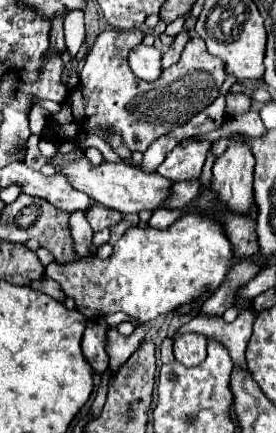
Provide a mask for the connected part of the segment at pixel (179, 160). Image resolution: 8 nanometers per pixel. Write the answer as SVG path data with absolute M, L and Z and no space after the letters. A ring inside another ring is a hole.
M183 141L179 143L165 161L157 167L157 173L173 181L191 181L201 175L201 167L207 157L209 141Z

